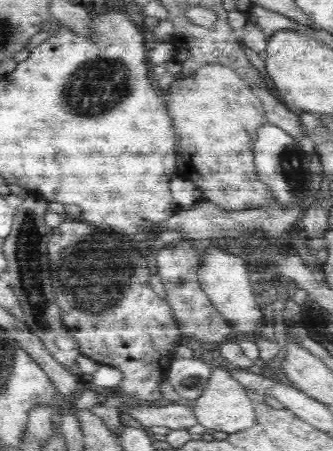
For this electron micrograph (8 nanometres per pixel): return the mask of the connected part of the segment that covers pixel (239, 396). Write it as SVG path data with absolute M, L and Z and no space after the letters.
M218 358L217 363L213 364L211 376L203 388L201 396L190 404L198 424L201 424L205 429L213 429L231 435L250 428L256 422L255 402L251 401L247 389L228 373Z

